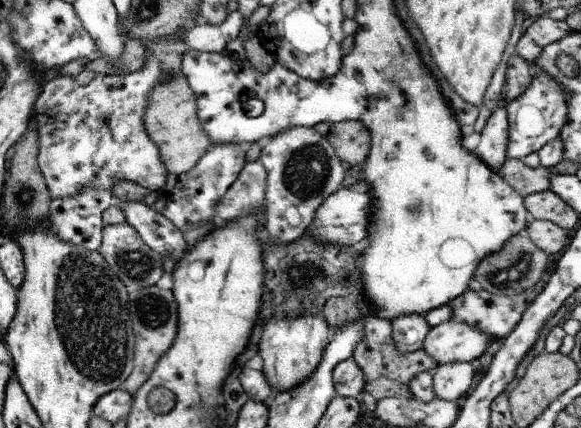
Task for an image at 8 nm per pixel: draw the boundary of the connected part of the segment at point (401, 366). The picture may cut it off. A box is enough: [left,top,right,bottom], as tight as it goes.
[352,315,438,386]

